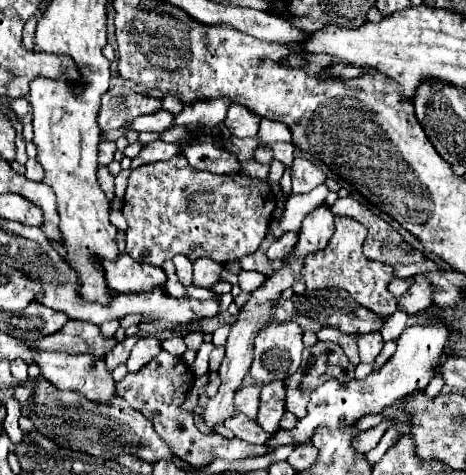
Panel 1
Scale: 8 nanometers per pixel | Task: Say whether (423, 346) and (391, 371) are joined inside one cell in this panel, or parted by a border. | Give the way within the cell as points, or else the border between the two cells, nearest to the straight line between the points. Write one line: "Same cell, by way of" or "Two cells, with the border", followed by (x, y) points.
Same cell, by way of (409, 366)

